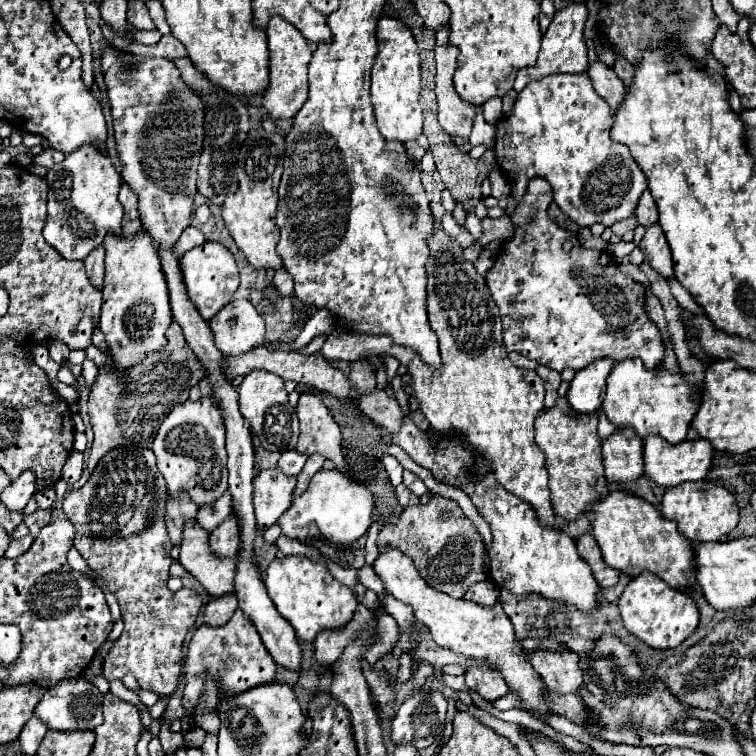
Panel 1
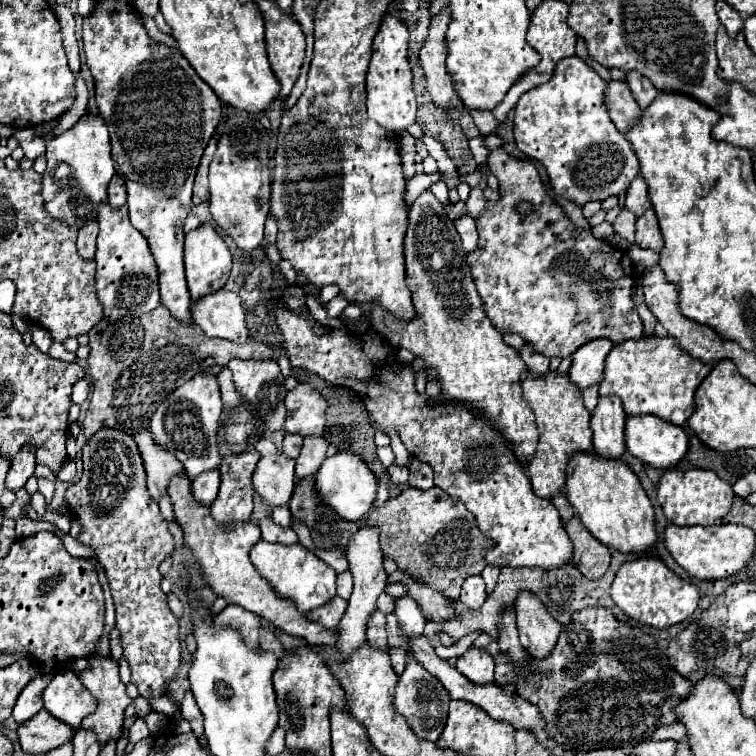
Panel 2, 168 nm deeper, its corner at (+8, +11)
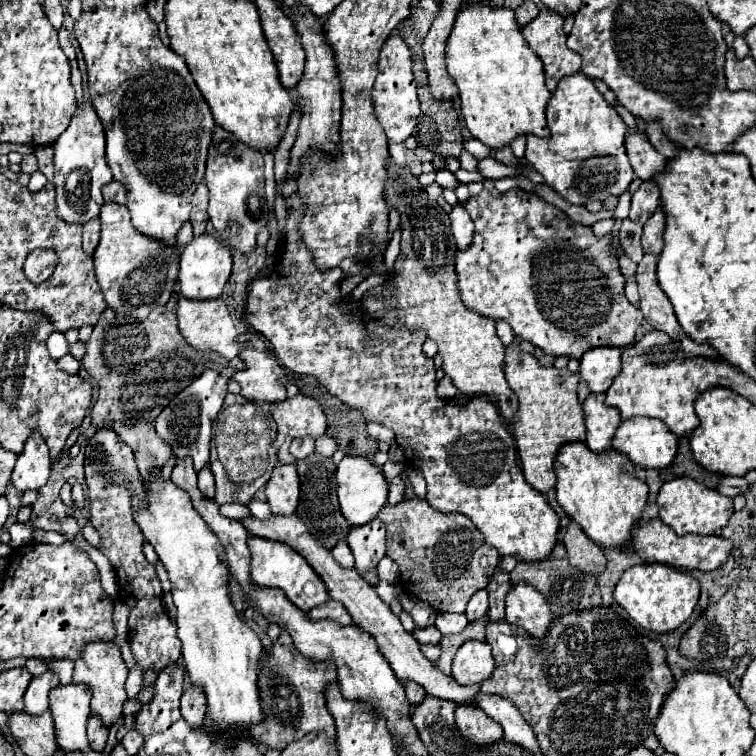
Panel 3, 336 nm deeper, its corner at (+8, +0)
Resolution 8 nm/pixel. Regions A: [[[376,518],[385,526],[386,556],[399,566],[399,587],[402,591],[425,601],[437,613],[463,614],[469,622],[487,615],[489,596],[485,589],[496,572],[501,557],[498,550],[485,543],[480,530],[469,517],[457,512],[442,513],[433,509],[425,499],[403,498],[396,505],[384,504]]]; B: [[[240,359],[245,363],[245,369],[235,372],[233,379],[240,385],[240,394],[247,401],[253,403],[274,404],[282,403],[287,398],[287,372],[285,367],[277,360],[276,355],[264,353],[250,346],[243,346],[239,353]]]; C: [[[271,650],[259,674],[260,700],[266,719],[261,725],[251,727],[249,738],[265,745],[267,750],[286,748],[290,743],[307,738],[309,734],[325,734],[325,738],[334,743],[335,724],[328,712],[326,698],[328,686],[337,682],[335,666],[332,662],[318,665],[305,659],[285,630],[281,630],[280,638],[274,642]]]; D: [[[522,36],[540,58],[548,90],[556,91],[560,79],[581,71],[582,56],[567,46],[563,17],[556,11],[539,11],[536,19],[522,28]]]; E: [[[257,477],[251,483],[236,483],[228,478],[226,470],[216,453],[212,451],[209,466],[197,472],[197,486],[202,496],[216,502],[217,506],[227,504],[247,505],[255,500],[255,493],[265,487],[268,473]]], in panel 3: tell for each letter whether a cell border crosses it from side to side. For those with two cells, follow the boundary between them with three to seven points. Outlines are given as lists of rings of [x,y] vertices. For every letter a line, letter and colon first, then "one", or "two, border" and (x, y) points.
A: two, border (484, 590), (481, 588), (467, 601), (463, 613)
B: one
C: one
D: one
E: two, border (209, 466), (208, 468), (214, 479), (213, 499)

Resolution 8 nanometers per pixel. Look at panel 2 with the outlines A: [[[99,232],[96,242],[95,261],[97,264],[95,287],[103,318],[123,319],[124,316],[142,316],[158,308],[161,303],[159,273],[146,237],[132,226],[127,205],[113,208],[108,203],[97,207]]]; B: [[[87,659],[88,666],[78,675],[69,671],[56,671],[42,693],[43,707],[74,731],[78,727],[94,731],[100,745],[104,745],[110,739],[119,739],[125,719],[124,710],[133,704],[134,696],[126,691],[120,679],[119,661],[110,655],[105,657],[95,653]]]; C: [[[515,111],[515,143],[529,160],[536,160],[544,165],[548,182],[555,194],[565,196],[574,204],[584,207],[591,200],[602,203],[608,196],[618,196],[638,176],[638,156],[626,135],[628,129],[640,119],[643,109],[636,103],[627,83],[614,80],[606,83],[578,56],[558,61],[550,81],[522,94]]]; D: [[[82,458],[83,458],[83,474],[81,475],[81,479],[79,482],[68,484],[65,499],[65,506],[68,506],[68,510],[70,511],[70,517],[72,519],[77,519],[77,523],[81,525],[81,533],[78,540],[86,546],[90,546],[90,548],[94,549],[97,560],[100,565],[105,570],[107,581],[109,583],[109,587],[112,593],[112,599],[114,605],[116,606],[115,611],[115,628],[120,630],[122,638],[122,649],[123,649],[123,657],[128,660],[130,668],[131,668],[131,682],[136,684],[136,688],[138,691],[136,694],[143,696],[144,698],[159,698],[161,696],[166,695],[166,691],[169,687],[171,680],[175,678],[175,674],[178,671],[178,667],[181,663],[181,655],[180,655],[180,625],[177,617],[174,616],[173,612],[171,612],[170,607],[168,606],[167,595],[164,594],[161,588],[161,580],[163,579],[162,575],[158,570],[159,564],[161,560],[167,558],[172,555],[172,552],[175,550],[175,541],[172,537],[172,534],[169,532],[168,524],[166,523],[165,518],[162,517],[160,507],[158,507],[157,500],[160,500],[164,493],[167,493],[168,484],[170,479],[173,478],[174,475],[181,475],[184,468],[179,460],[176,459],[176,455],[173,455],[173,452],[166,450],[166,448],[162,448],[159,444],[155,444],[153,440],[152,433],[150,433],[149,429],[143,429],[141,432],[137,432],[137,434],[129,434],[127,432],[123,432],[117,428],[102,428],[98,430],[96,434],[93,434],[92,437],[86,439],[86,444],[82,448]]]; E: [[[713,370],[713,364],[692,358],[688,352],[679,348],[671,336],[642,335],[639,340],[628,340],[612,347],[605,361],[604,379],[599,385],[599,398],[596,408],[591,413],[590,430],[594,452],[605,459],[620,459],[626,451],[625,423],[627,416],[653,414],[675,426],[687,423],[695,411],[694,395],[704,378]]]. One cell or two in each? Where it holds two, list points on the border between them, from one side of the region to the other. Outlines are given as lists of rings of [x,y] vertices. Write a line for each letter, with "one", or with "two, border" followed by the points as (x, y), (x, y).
A: one
B: two, border (77, 675), (77, 678), (96, 701), (96, 707), (81, 722), (81, 726)
C: two, border (608, 83), (604, 91), (604, 105), (607, 108), (611, 121), (625, 135)
D: two, border (133, 435), (132, 437), (141, 456), (145, 471), (147, 492), (156, 501)
E: two, border (599, 396), (615, 394), (621, 400), (623, 411), (627, 415)

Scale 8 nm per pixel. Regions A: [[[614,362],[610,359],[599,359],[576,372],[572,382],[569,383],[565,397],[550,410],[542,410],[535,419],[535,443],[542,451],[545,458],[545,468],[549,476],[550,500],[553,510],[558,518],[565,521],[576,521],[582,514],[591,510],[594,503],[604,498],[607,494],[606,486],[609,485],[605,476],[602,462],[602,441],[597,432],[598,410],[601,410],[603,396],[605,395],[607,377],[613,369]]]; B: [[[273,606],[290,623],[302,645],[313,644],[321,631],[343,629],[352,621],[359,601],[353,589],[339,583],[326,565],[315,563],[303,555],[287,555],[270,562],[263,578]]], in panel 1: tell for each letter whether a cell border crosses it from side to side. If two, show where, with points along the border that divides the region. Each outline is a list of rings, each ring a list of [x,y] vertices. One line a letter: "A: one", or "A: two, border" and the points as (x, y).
A: two, border (565, 397), (569, 406), (578, 413), (596, 413)
B: one

